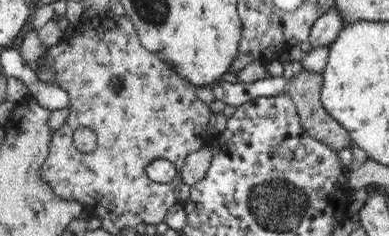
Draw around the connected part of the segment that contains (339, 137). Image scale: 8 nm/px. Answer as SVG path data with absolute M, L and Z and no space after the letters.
M297 69L296 75L287 83L287 93L296 105L306 132L338 153L350 149L352 139L347 130L325 111L320 100L322 83L322 74Z

